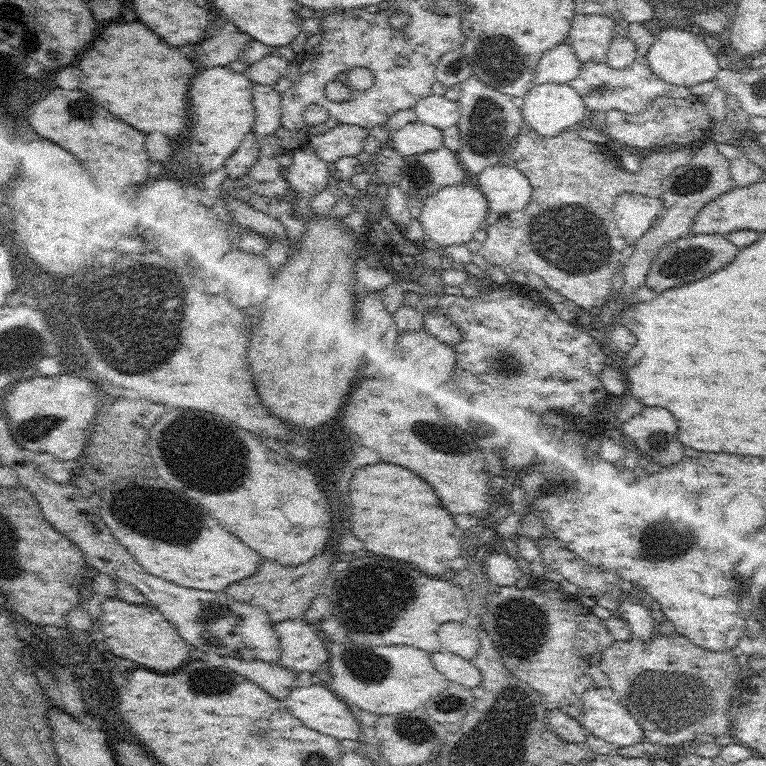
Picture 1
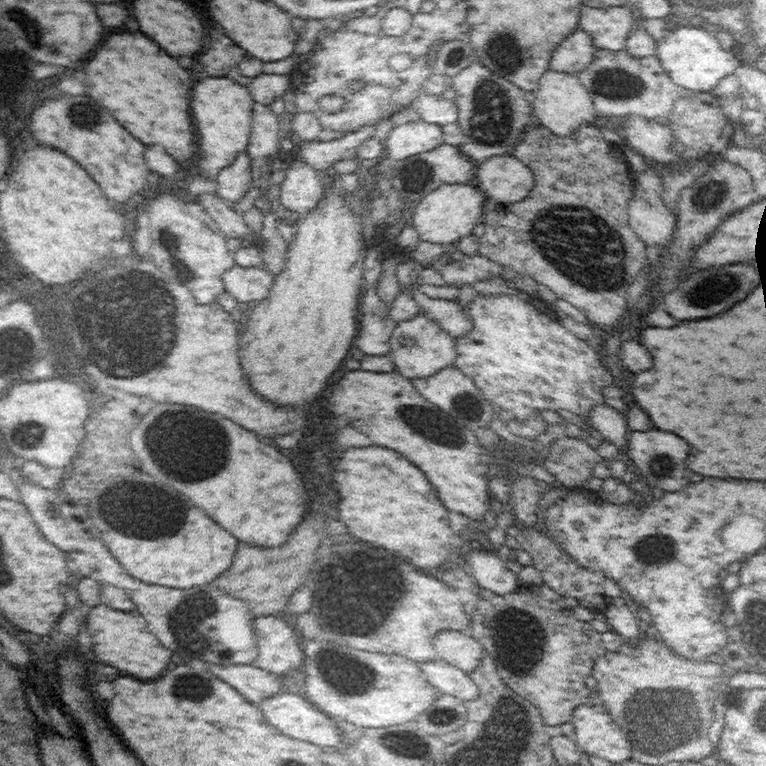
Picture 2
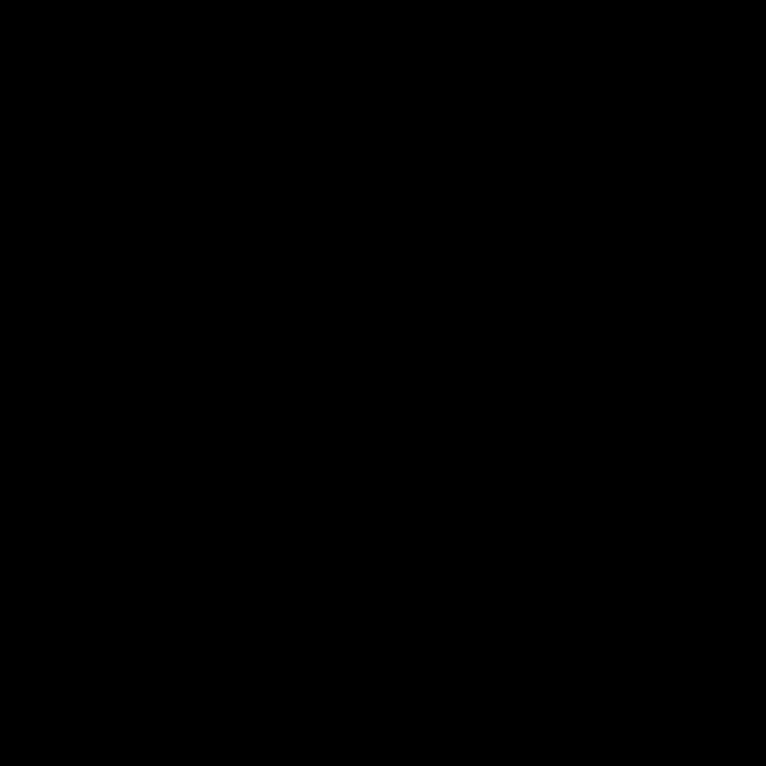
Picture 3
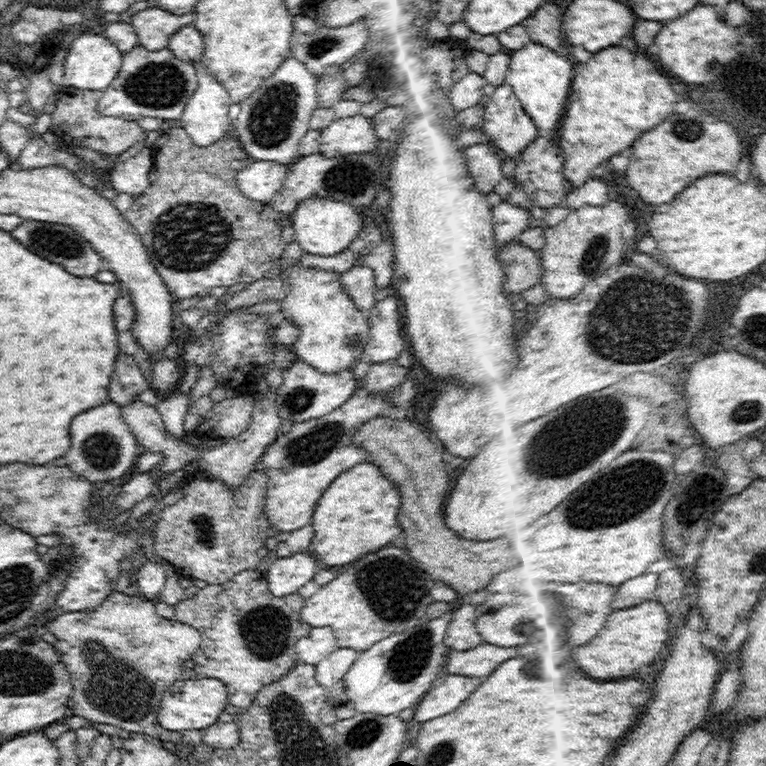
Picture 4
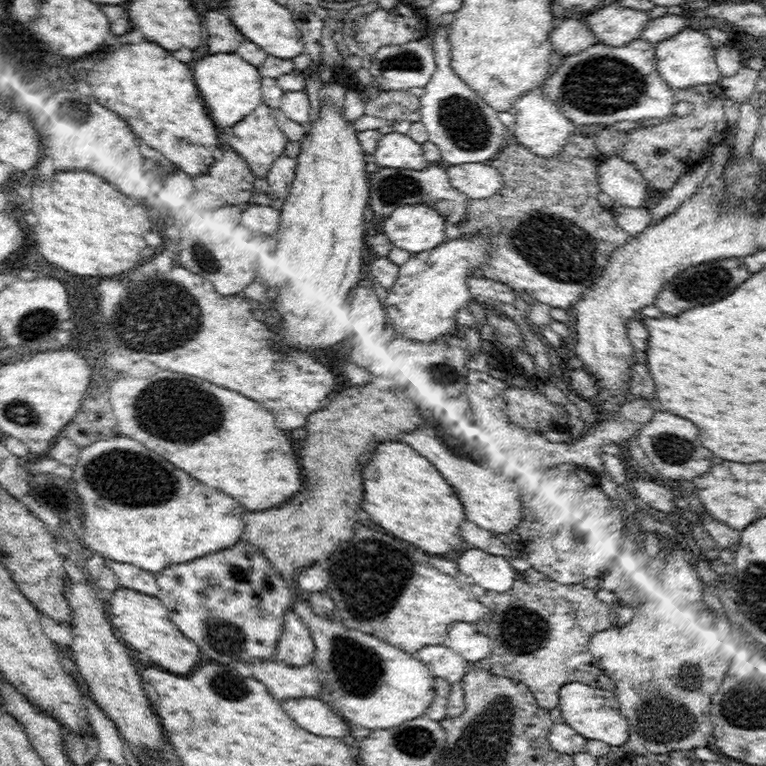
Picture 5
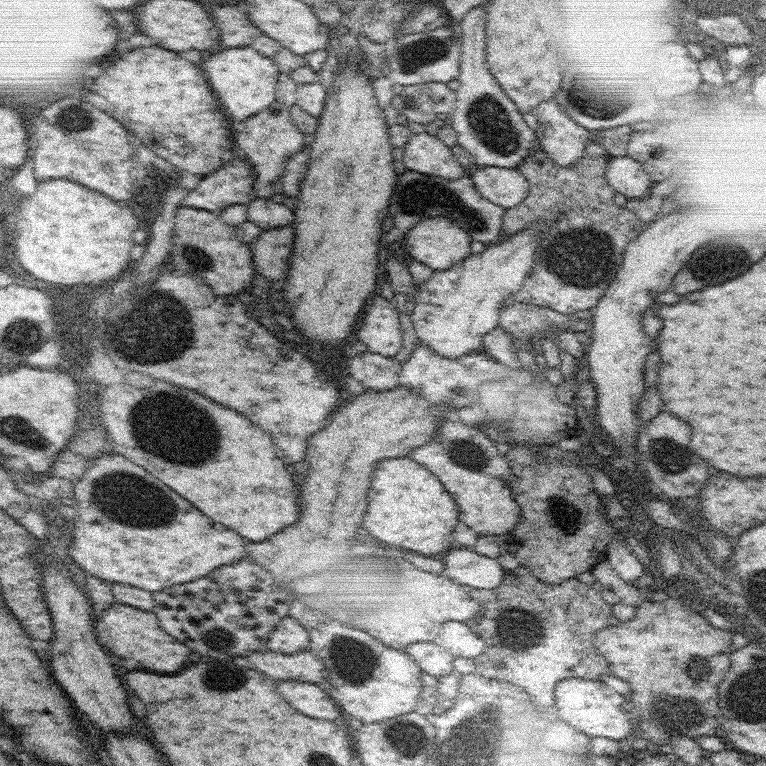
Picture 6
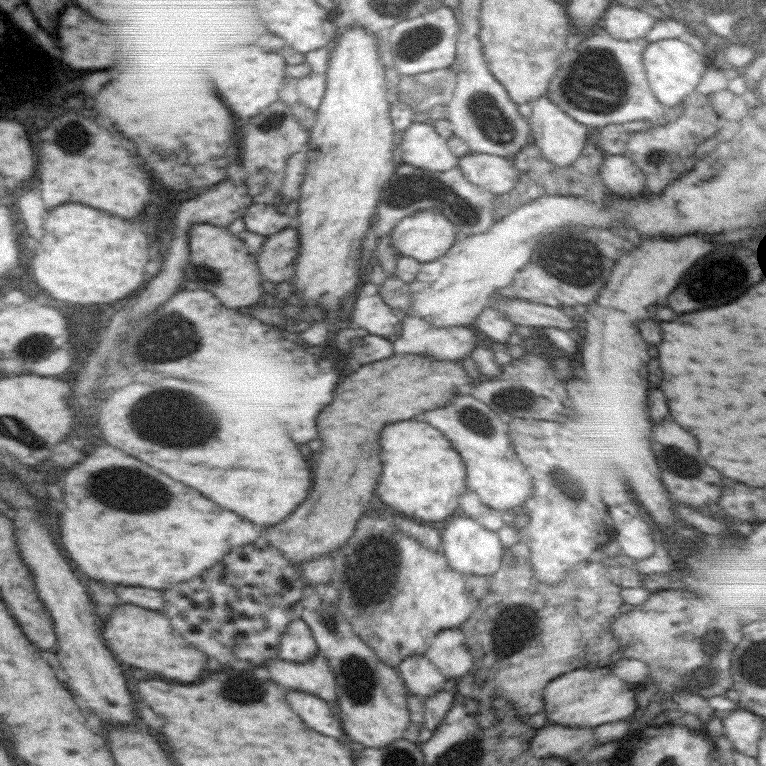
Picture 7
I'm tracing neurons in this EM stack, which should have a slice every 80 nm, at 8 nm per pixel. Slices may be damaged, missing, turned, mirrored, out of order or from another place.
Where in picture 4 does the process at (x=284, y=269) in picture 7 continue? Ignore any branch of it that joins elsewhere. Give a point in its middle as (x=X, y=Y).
(x=522, y=268)

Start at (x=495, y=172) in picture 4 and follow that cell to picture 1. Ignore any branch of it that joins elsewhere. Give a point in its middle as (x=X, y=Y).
(x=308, y=176)

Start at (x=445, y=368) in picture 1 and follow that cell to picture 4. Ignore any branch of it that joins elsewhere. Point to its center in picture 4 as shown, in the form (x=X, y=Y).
(x=332, y=335)

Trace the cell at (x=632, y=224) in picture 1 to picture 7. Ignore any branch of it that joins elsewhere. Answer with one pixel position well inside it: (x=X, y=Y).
(x=623, y=177)

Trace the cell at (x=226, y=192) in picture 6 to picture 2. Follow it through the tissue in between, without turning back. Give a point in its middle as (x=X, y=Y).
(x=235, y=184)

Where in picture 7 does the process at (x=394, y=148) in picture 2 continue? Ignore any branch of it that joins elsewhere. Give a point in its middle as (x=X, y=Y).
(x=421, y=145)

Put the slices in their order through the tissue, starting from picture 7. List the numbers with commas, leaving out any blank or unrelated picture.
7, 6, 5, 4, 2, 1

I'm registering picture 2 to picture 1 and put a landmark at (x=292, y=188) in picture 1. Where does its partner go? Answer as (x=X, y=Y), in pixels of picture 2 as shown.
(x=289, y=206)

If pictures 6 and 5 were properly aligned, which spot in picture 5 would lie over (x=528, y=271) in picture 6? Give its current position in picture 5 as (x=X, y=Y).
(x=499, y=255)

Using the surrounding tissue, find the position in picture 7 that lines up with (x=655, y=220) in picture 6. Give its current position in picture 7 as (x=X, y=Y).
(x=649, y=233)

